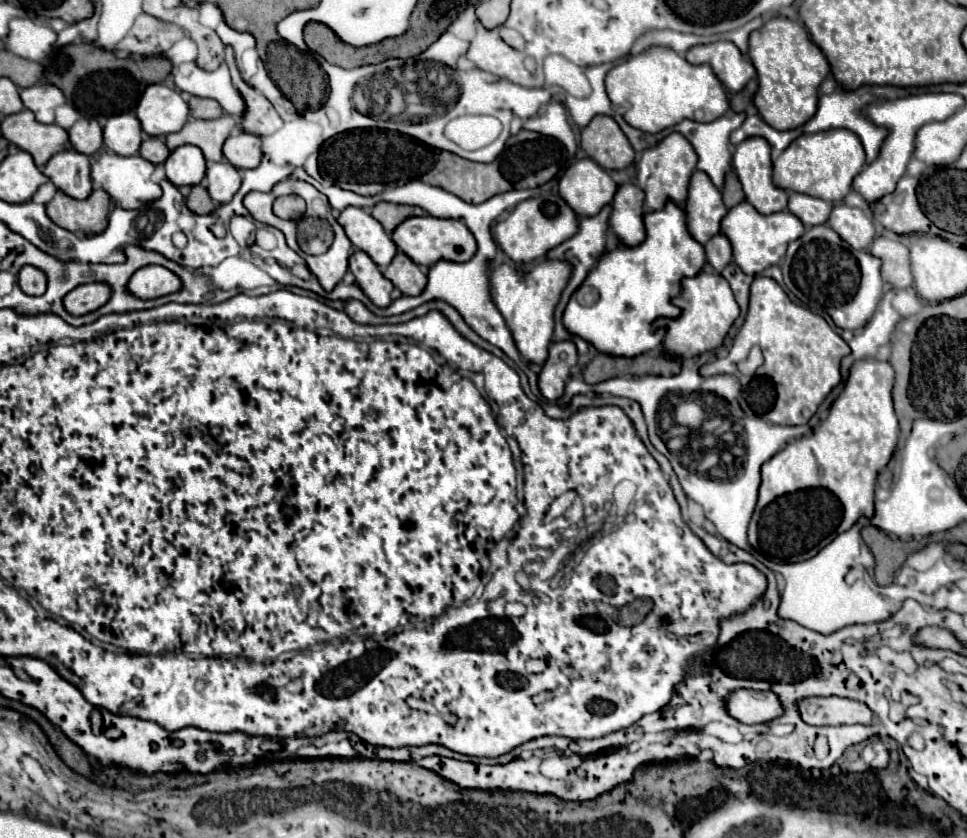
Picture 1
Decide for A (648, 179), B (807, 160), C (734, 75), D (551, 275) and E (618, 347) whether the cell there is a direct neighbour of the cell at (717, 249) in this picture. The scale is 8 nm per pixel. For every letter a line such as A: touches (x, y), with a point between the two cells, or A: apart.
A: apart
B: apart
C: apart
D: apart
E: touches (704, 254)

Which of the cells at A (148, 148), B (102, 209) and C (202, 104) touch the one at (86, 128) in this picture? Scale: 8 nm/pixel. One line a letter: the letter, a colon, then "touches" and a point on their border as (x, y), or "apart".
A: apart
B: apart
C: apart

